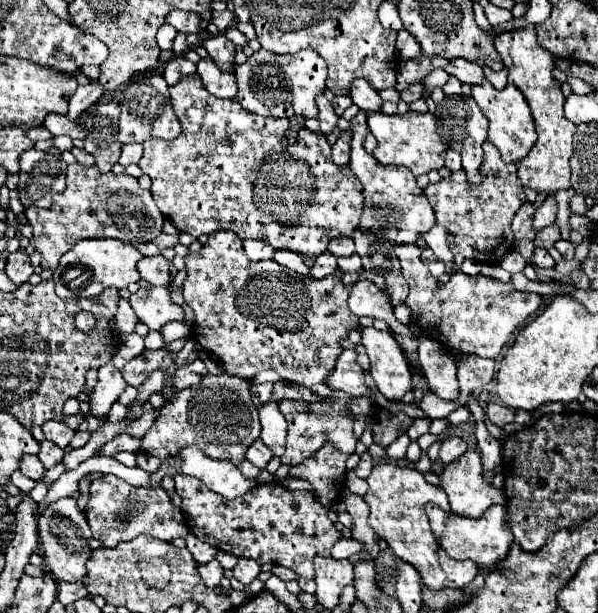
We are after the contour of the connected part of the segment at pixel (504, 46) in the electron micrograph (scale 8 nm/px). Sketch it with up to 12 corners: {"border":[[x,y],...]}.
{"border":[[534,26],[496,34],[508,82],[526,96],[538,140],[522,186],[570,188],[576,124],[562,112],[554,56]]}

